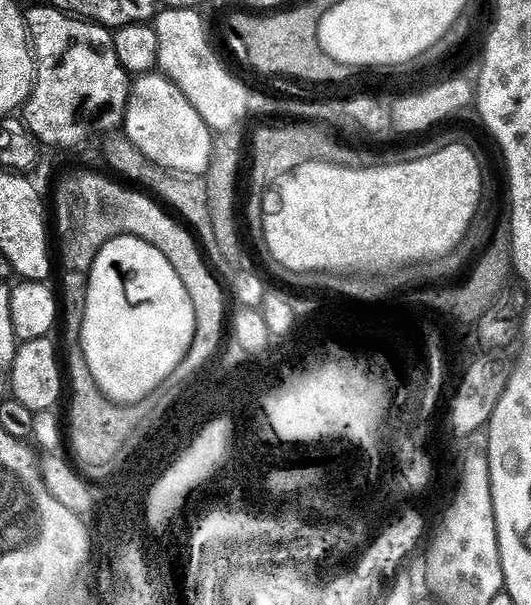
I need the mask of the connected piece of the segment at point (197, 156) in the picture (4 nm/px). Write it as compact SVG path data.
M157 72L140 75L132 83L123 132L152 164L164 171L173 170L189 178L209 173L215 149L214 133L181 89L165 75Z

